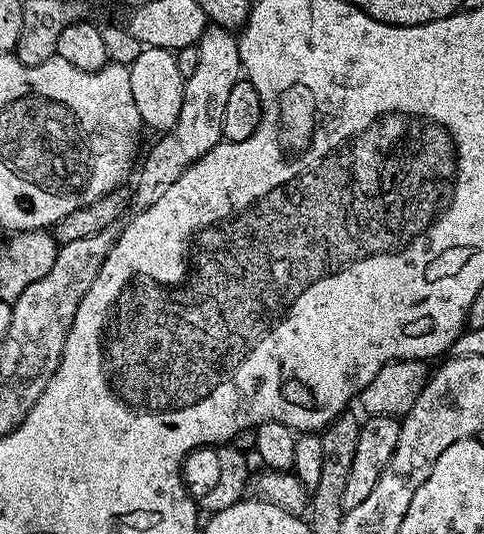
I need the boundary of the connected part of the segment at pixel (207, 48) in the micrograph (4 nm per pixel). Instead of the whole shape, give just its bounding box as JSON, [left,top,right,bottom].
[135,25,241,211]

